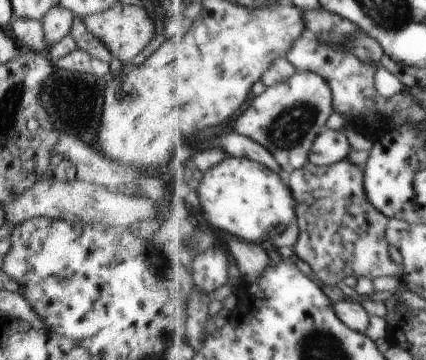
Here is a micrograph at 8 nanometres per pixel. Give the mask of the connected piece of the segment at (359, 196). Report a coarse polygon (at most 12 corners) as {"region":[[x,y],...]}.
{"region":[[349,159],[288,178],[294,246],[322,283],[405,278]]}

